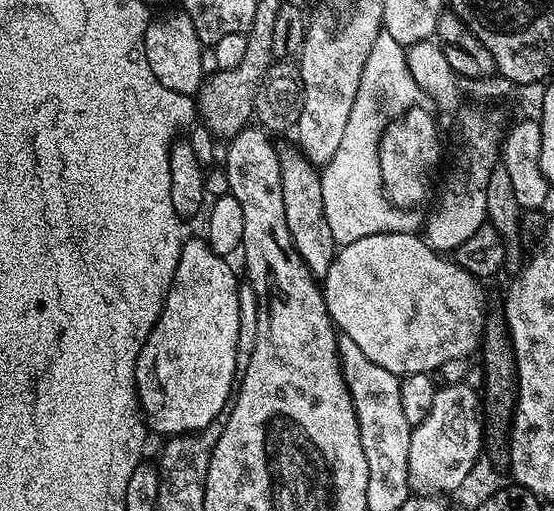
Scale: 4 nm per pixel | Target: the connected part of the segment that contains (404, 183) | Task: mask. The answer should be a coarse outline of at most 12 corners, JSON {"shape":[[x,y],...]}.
{"shape":[[407,109],[381,137],[381,185],[421,207],[441,161],[432,115]]}

